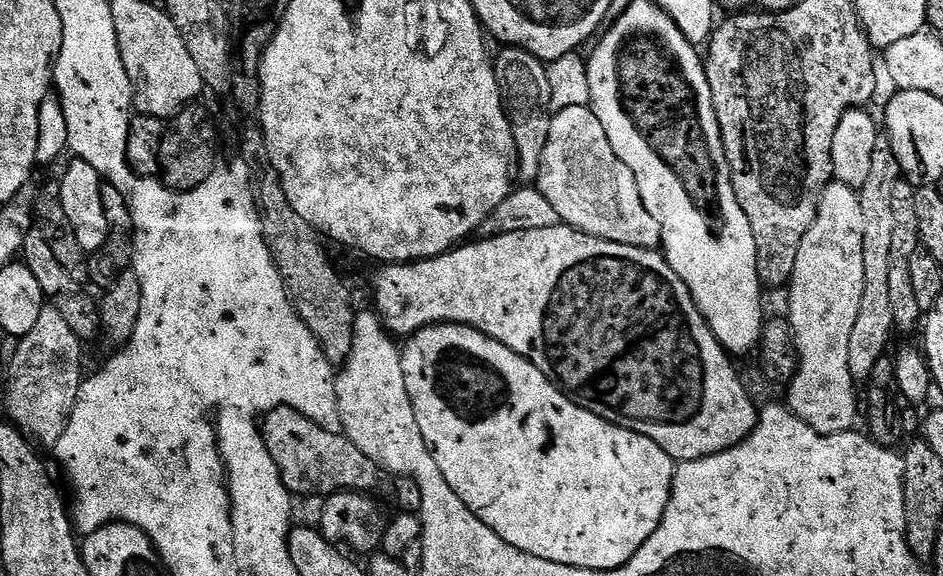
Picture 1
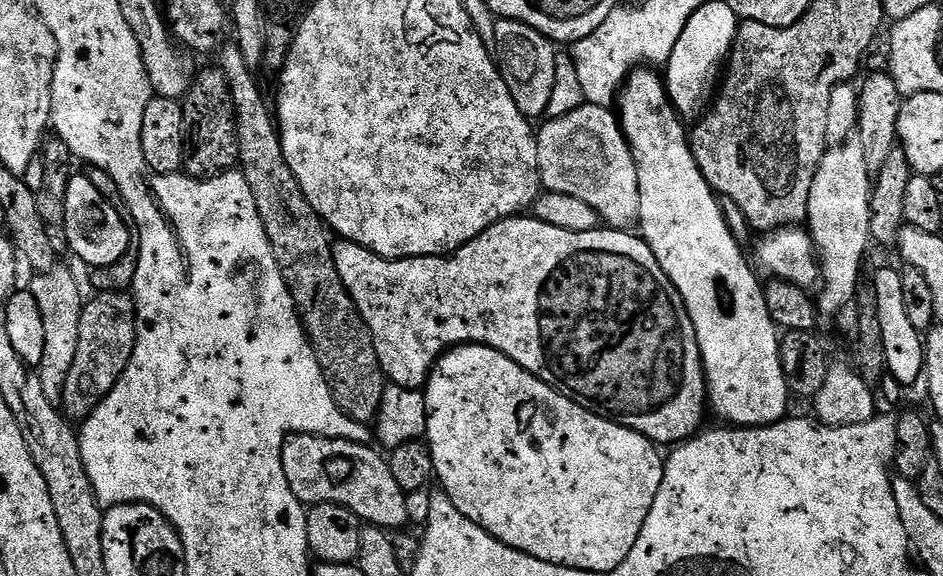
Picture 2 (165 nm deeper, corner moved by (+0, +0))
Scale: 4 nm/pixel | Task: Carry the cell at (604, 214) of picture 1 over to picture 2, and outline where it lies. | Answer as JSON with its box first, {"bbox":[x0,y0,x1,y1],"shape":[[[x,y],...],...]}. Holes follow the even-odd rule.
{"bbox":[536,102,640,230],"shape":[[[585,102],[580,105],[578,110],[570,110],[570,114],[548,120],[541,123],[540,126],[541,128],[538,128],[536,132],[536,141],[538,142],[541,185],[547,191],[570,194],[570,198],[578,198],[580,201],[586,202],[586,206],[594,209],[607,227],[617,230],[635,229],[640,223],[638,170],[628,145],[628,139],[620,128],[617,113]]]}

